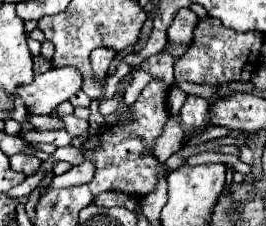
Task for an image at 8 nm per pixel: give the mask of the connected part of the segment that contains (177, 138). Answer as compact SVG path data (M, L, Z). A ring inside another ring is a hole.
M170 114L169 118L167 118L167 124L165 124L165 128L161 132L161 136L153 144L153 154L157 156L159 164L165 162L173 152L177 152L181 148L183 140L185 140L185 136L181 134L179 122L175 120L175 116Z

